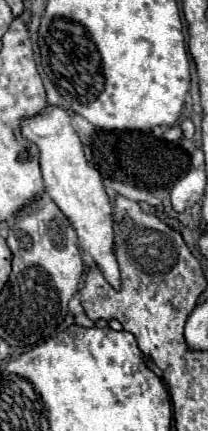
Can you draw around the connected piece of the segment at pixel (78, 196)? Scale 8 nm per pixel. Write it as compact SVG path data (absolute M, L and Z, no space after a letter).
M46 105L40 113L22 119L22 137L36 143L40 153L42 179L46 183L46 193L60 207L60 211L70 219L76 229L82 249L94 259L94 263L104 273L106 281L114 287L120 285L120 269L114 257L114 231L112 231L112 203L104 191L100 173L88 165L82 143L70 125L70 115L58 105Z

